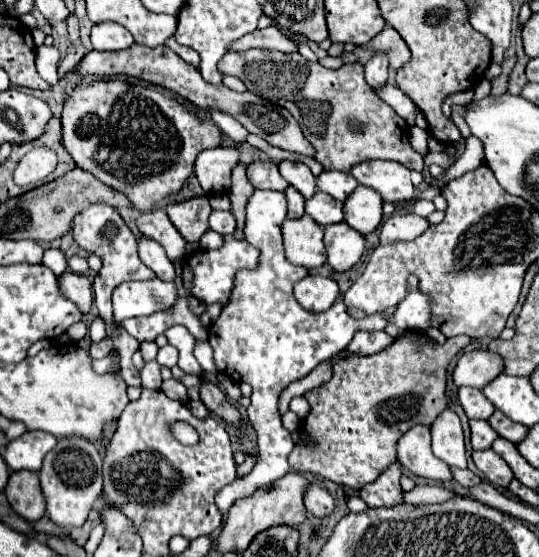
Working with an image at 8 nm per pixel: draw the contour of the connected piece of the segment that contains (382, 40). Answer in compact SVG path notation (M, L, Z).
M385 27L383 33L379 33L375 39L371 39L367 45L365 45L369 51L383 51L387 53L389 57L390 66L393 69L399 69L399 65L407 63L411 59L411 53L409 53L409 47L407 43L403 41L403 37L393 29L393 27Z

